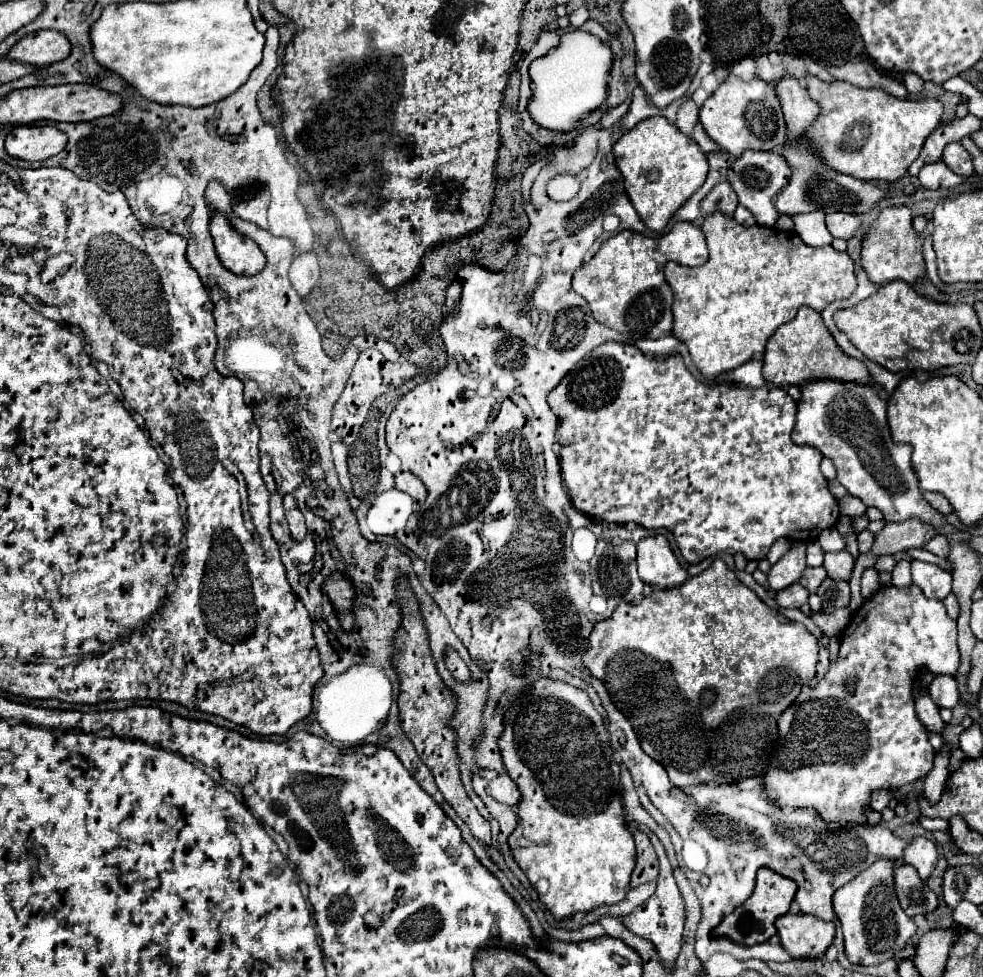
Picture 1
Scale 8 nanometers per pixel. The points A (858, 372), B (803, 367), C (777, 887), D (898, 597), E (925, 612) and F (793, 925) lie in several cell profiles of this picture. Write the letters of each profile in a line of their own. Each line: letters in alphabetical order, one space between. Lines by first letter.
A B
C
D E
F

